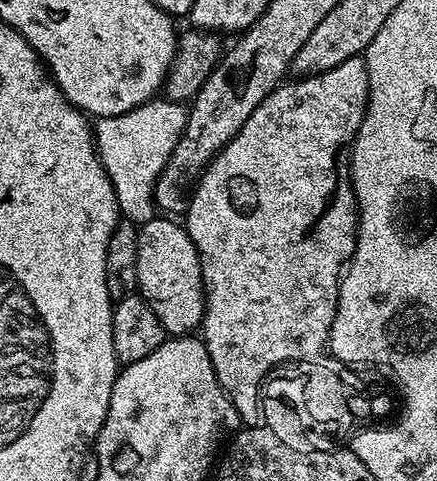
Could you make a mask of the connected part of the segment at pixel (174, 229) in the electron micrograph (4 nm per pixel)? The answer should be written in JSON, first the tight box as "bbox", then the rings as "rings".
{"bbox":[136,218,206,337],"rings":[[[155,218],[138,228],[136,254],[137,291],[160,318],[163,333],[171,337],[191,335],[201,325],[206,309],[202,267],[196,246],[181,223],[174,218]]]}

